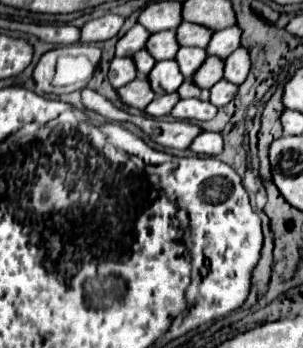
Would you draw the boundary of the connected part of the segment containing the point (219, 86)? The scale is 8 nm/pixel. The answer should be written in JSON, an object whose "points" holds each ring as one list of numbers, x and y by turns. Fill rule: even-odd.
{"points":[[224,79,218,81,214,87,210,87,210,103,214,103,216,107,224,107,226,103,230,103,234,99,234,95,238,93,238,85,234,83,226,83]]}

